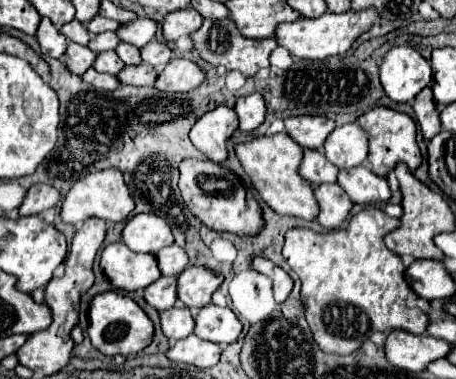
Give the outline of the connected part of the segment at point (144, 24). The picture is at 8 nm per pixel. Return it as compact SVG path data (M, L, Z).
M139 17L139 19L131 21L131 23L121 25L117 29L117 35L119 35L121 41L131 43L131 45L135 45L135 47L141 49L143 45L147 45L155 37L155 31L157 31L157 23L153 19L149 19L149 17L141 19Z

